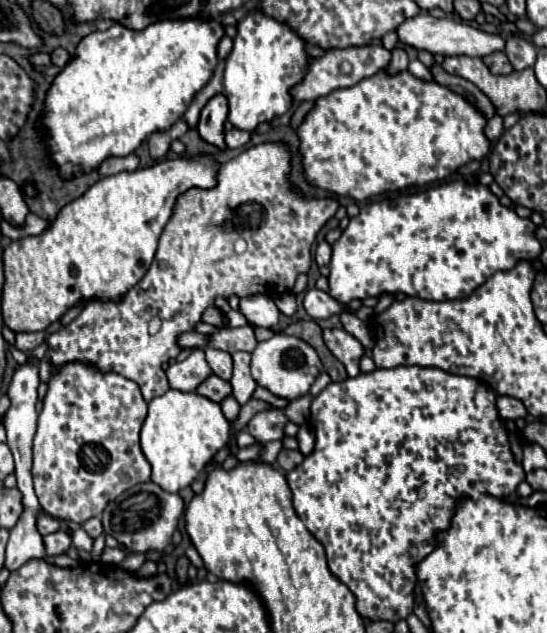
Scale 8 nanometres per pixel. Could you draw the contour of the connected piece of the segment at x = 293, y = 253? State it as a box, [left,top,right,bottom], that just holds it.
[47,141,339,401]

